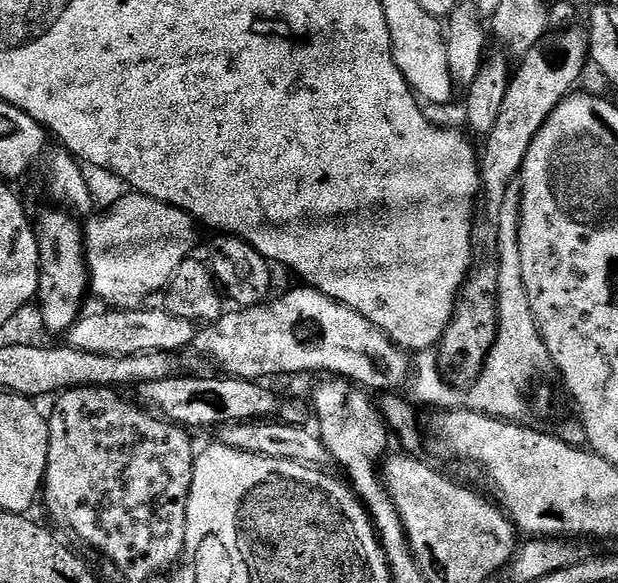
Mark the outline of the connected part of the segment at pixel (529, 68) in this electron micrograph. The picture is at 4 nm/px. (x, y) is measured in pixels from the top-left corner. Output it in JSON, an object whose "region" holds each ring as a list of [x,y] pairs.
{"region":[[[566,26],[561,30],[554,30],[545,35],[534,49],[528,50],[526,56],[521,57],[519,64],[522,65],[516,70],[514,68],[509,77],[507,94],[500,108],[499,117],[496,118],[495,128],[485,139],[486,149],[481,149],[480,152],[482,192],[484,193],[484,200],[486,196],[486,212],[490,215],[490,218],[497,217],[498,211],[501,210],[503,204],[507,203],[509,196],[506,195],[509,194],[510,187],[513,184],[515,187],[516,181],[521,177],[524,158],[528,154],[528,146],[532,146],[532,138],[536,138],[540,126],[544,126],[544,122],[548,122],[548,114],[552,114],[552,110],[556,110],[560,101],[571,95],[579,87],[578,79],[581,78],[586,64],[588,68],[590,37],[585,27],[574,27]]]}

